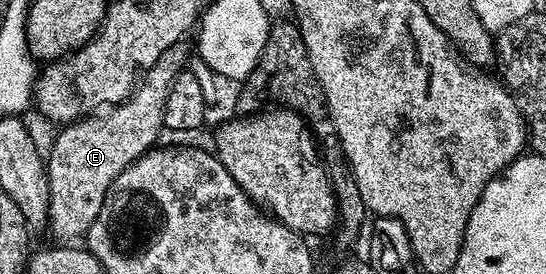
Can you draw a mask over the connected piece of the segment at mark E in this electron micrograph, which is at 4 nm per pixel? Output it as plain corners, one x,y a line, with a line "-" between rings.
183,46
166,49
150,70
143,72
138,86
123,103
115,104
103,113
73,121
63,128
64,132
46,151
48,174
48,221
53,240
76,241
87,236
90,225
98,217
106,201
112,182
135,159
141,159
147,151
157,146
156,138
165,130
164,106
168,86
179,75
186,63

